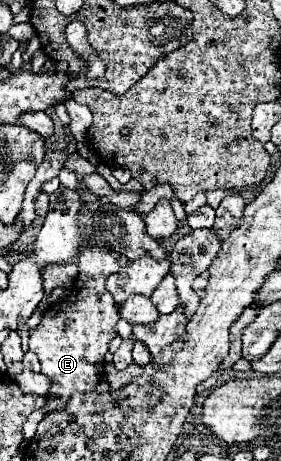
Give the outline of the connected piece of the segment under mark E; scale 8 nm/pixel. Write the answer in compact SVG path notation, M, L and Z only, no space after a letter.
M89 246L79 254L77 266L79 276L69 296L57 304L51 304L49 310L43 314L39 326L29 332L29 350L37 354L41 372L51 378L51 388L47 394L47 406L31 414L23 424L27 440L35 436L35 428L45 414L53 412L55 408L63 410L73 392L95 390L95 386L103 378L103 358L109 350L109 342L117 336L115 324L119 322L119 312L113 296L105 288L105 280L121 268L119 262L109 252L97 246Z

